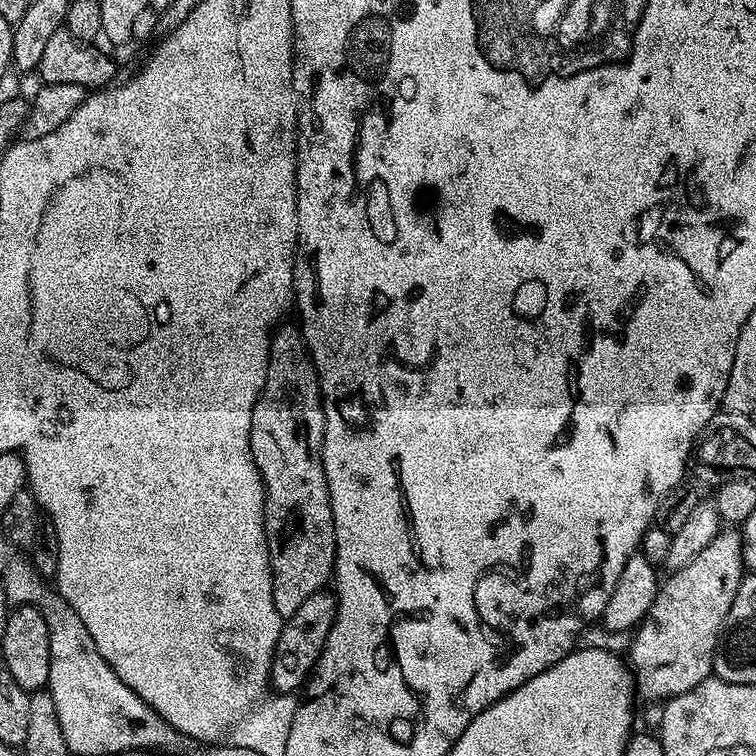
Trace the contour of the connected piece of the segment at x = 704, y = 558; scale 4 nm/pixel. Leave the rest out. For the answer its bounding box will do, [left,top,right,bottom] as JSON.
[630,530,745,702]

